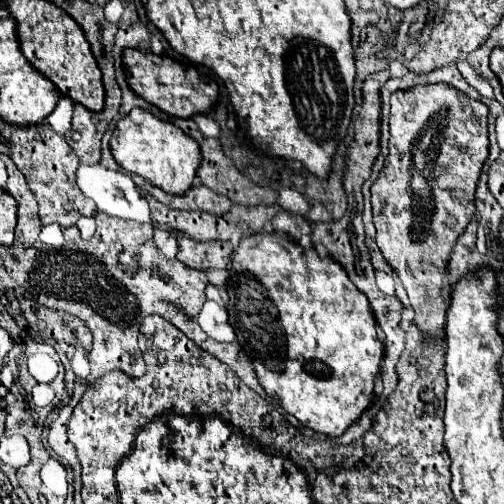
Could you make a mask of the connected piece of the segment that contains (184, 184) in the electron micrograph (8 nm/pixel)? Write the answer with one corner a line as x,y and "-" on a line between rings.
134,107
116,123
110,147
114,159
122,169
148,179
152,185
172,195
182,195
186,193
186,189
192,187
196,171
202,163
200,145
190,135
140,107

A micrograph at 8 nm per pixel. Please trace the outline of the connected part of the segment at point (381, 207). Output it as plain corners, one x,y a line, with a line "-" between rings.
446,83
416,85
406,91
396,91
392,95
390,107
390,153
382,171
378,173
378,179
372,183
372,211
378,231
376,243
408,291
410,305
416,313
416,325
422,331
438,337
448,307
440,297
444,279
448,275
448,257
452,253
454,241
464,233
468,221
472,219
476,183
482,171
482,163
488,157
486,117
488,107
484,103
470,99
454,87
446,87

